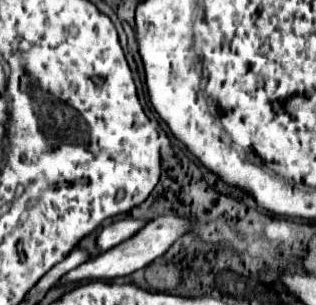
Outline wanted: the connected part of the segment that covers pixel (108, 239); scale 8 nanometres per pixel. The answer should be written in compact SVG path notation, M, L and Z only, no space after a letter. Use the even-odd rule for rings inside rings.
M121 219L121 221L107 223L97 235L97 247L101 251L107 251L107 249L119 245L121 241L125 241L127 237L131 237L143 225L145 225L145 221L135 221L135 219Z

